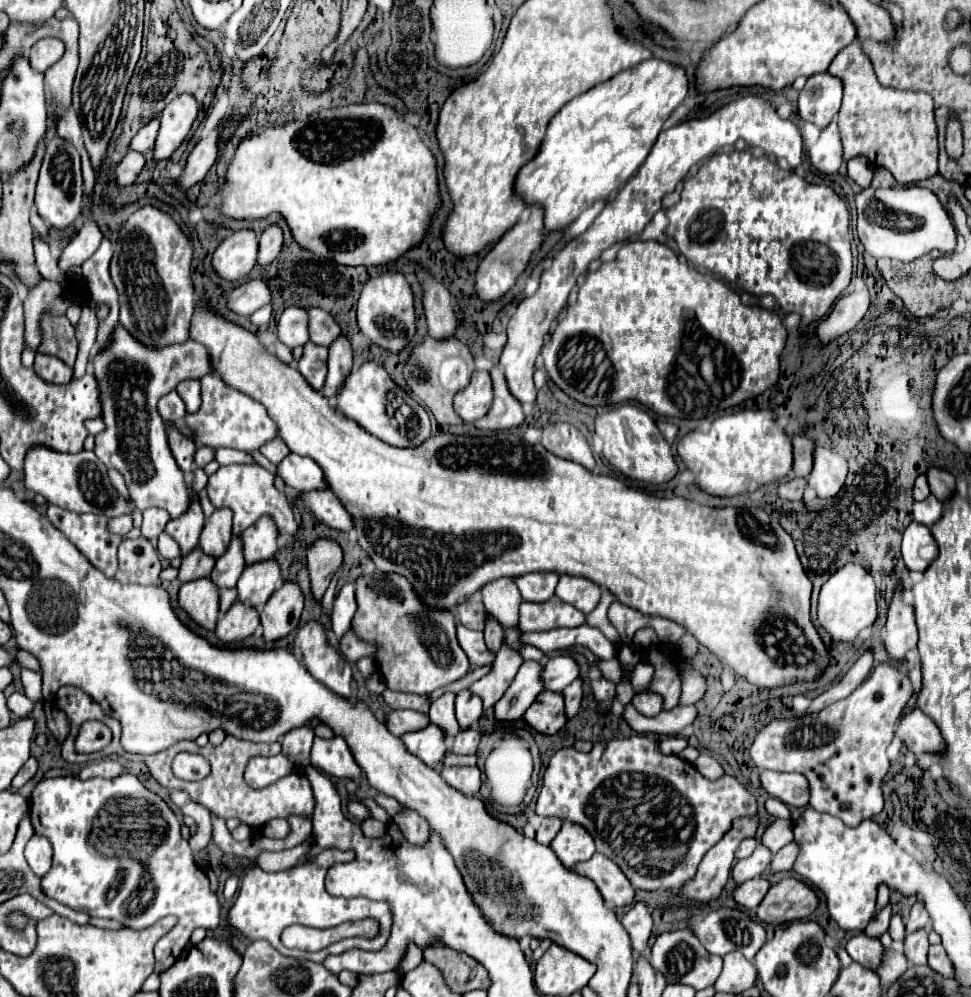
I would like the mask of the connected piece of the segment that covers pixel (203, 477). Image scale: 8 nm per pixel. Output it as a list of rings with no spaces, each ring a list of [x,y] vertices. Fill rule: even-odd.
[[[196,468],[193,472],[193,480],[191,490],[194,493],[200,492],[204,489],[208,482],[208,476],[205,474],[203,468]]]

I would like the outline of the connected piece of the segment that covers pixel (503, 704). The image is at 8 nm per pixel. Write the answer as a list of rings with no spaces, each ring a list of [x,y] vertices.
[[[523,662],[521,670],[517,672],[515,680],[511,682],[509,690],[501,696],[497,706],[493,706],[493,714],[499,722],[515,722],[519,720],[537,694],[543,692],[541,682],[541,664],[539,662]]]

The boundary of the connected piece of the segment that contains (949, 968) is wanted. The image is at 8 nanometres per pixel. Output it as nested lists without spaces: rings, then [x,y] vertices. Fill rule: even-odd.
[[[933,944],[929,948],[929,966],[941,976],[953,978],[953,962],[949,962],[949,956],[945,954],[945,948],[941,944]]]

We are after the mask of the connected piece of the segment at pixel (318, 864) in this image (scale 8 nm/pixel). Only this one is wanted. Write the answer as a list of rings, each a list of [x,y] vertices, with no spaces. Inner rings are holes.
[[[323,850],[313,858],[313,862],[303,862],[291,870],[283,872],[263,872],[259,866],[253,866],[245,872],[241,878],[241,888],[235,898],[235,904],[229,910],[229,922],[245,934],[249,940],[267,940],[271,946],[275,946],[281,954],[293,956],[293,958],[307,958],[311,962],[323,962],[325,956],[329,954],[339,954],[351,948],[361,948],[361,950],[381,950],[389,938],[391,930],[391,912],[385,902],[373,902],[373,900],[339,900],[325,890],[325,874],[327,870],[337,864],[337,862],[349,862],[353,860],[355,854],[341,852],[341,850]],[[363,918],[373,918],[379,922],[379,934],[375,938],[349,938],[335,942],[319,952],[305,954],[301,950],[289,950],[281,944],[281,932],[291,926],[291,924],[303,924],[303,926],[313,926],[313,928],[331,928],[339,926],[343,922],[355,922]]]

